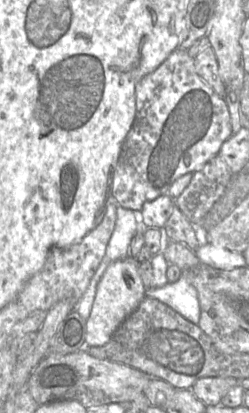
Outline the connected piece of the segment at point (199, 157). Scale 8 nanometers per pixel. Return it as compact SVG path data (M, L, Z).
M177 48L136 86L135 119L114 171L110 196L121 207L139 212L146 201L166 194L172 183L180 176L196 171L215 157L222 144L232 134L230 114L224 98L199 76L195 59L188 54L187 50Z

